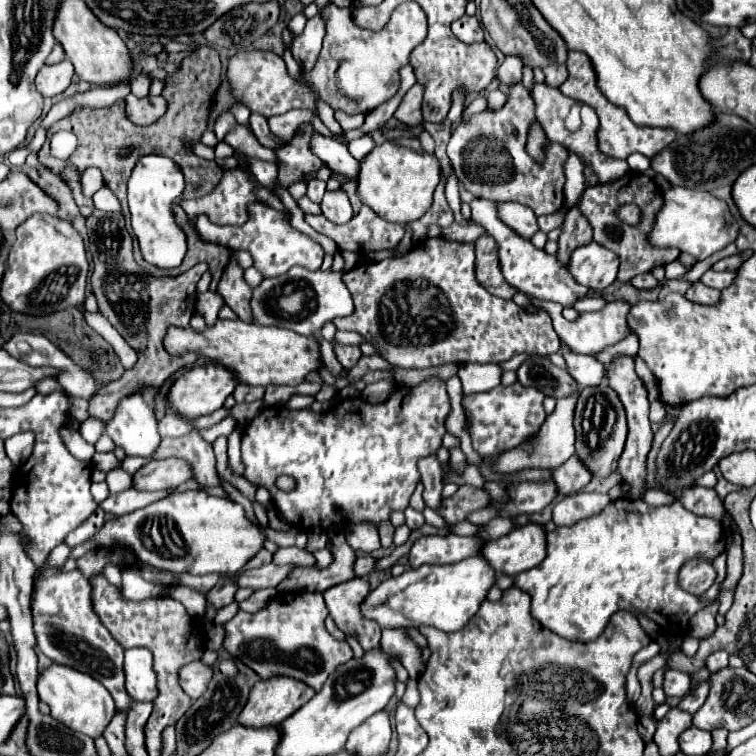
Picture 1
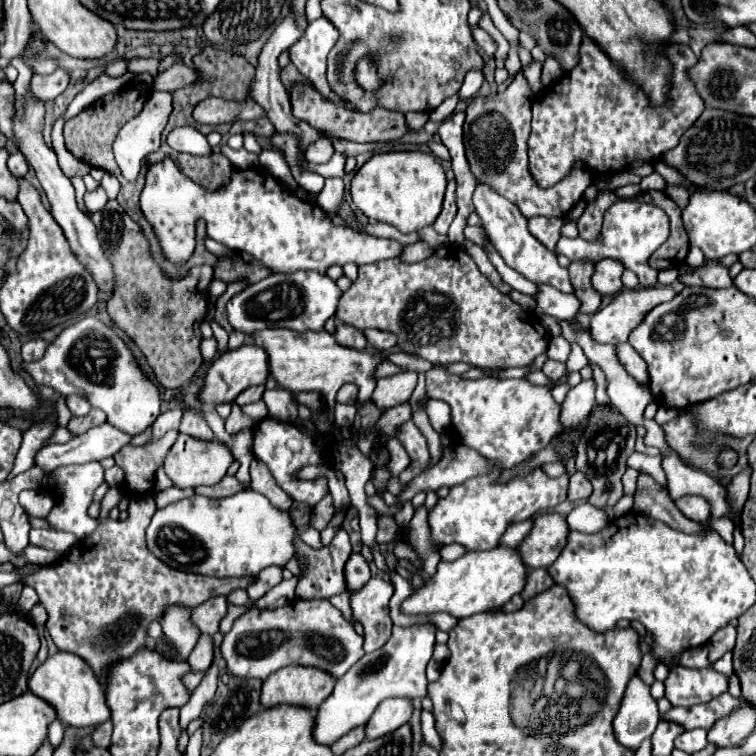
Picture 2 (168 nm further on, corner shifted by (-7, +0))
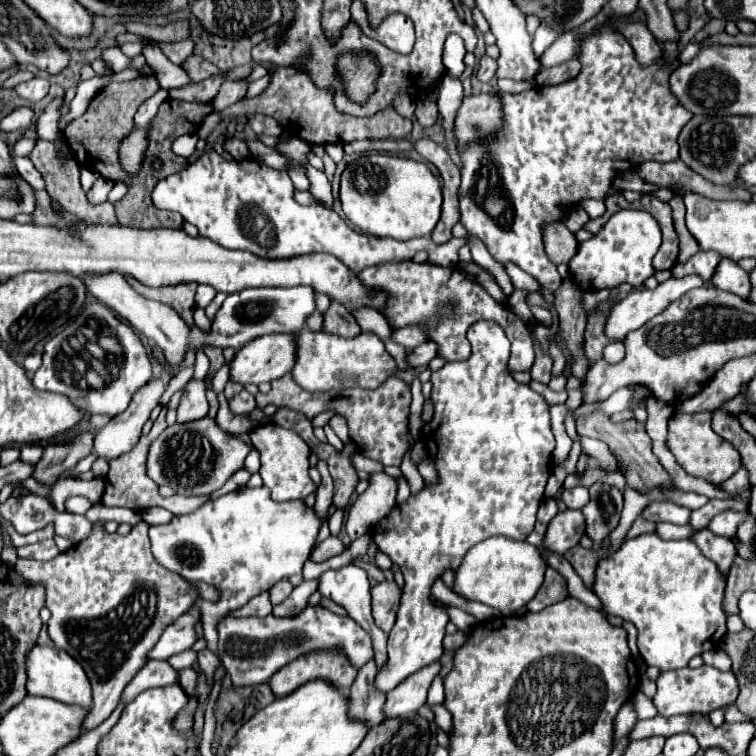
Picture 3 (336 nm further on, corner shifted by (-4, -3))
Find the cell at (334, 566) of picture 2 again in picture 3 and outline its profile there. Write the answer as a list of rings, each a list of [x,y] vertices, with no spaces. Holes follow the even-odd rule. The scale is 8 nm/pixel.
[[[307,580],[303,584],[299,584],[291,596],[287,600],[283,600],[281,604],[273,606],[273,614],[277,616],[293,616],[293,614],[299,614],[301,610],[305,610],[307,602],[309,602],[309,596],[313,592],[317,592],[319,588],[319,580]]]

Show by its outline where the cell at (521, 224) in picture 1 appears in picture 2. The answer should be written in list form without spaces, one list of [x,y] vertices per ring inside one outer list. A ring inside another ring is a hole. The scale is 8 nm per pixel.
[[[532,217],[528,227],[530,233],[550,251],[556,251],[556,243],[560,239],[560,229],[564,225],[564,219],[548,219],[548,217]]]

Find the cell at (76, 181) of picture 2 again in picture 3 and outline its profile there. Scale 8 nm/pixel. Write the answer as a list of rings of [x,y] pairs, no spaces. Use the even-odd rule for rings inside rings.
[[[17,106],[13,108],[3,120],[1,120],[1,130],[13,132],[13,130],[27,130],[35,120],[35,112],[29,106]]]

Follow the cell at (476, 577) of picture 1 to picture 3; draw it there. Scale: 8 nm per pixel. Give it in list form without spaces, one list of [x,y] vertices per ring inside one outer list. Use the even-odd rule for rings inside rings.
[[[491,536],[477,546],[473,546],[461,566],[455,570],[455,580],[451,590],[465,600],[475,600],[499,610],[503,616],[515,614],[517,608],[525,606],[539,590],[543,582],[547,562],[537,546],[527,542],[513,542],[501,536]]]

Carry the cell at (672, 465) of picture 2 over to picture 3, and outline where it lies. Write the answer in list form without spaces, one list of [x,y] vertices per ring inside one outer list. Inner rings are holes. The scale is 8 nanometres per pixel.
[[[723,510],[719,512],[717,516],[713,516],[713,520],[709,522],[709,528],[715,532],[715,534],[721,534],[721,536],[727,536],[727,538],[733,538],[737,534],[737,528],[741,522],[745,522],[747,518],[751,516],[751,512],[737,512],[737,510]]]

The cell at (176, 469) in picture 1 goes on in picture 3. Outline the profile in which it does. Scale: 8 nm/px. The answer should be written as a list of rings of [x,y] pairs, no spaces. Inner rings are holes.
[[[211,418],[201,422],[173,424],[153,442],[149,450],[149,476],[161,486],[171,486],[183,496],[207,496],[219,490],[231,474],[243,468],[243,460],[249,454],[249,446],[231,434],[223,432]]]

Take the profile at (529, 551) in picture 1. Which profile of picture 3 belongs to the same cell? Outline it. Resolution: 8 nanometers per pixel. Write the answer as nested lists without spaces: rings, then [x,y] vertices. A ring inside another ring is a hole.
[[[579,510],[559,512],[547,526],[543,546],[541,546],[543,556],[547,556],[547,552],[565,554],[567,550],[579,544],[579,536],[583,532],[585,532],[585,518],[581,518]]]

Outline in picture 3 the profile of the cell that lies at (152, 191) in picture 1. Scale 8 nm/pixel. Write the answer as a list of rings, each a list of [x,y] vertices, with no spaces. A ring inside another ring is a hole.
[[[207,152],[189,168],[157,182],[151,194],[157,210],[179,212],[185,222],[199,228],[199,234],[229,250],[249,250],[261,258],[293,258],[303,254],[333,254],[353,272],[383,262],[411,260],[417,252],[427,252],[429,262],[437,266],[455,266],[461,238],[445,244],[433,242],[429,236],[407,242],[393,238],[377,238],[353,230],[333,210],[323,206],[301,206],[293,200],[293,182],[287,172],[273,170],[257,158],[225,160],[217,152]]]

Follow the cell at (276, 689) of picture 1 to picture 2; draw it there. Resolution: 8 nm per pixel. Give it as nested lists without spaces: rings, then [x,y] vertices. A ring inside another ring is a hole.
[[[284,667],[264,681],[260,701],[264,707],[290,703],[318,709],[332,693],[334,683],[332,675],[314,667]]]

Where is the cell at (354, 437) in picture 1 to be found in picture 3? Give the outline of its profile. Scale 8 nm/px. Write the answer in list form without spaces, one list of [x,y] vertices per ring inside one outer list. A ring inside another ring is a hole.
[[[269,422],[251,430],[249,436],[251,436],[253,446],[261,454],[259,474],[263,478],[263,484],[271,490],[271,496],[277,502],[303,500],[317,490],[317,484],[309,476],[309,446],[293,430],[287,430]]]

